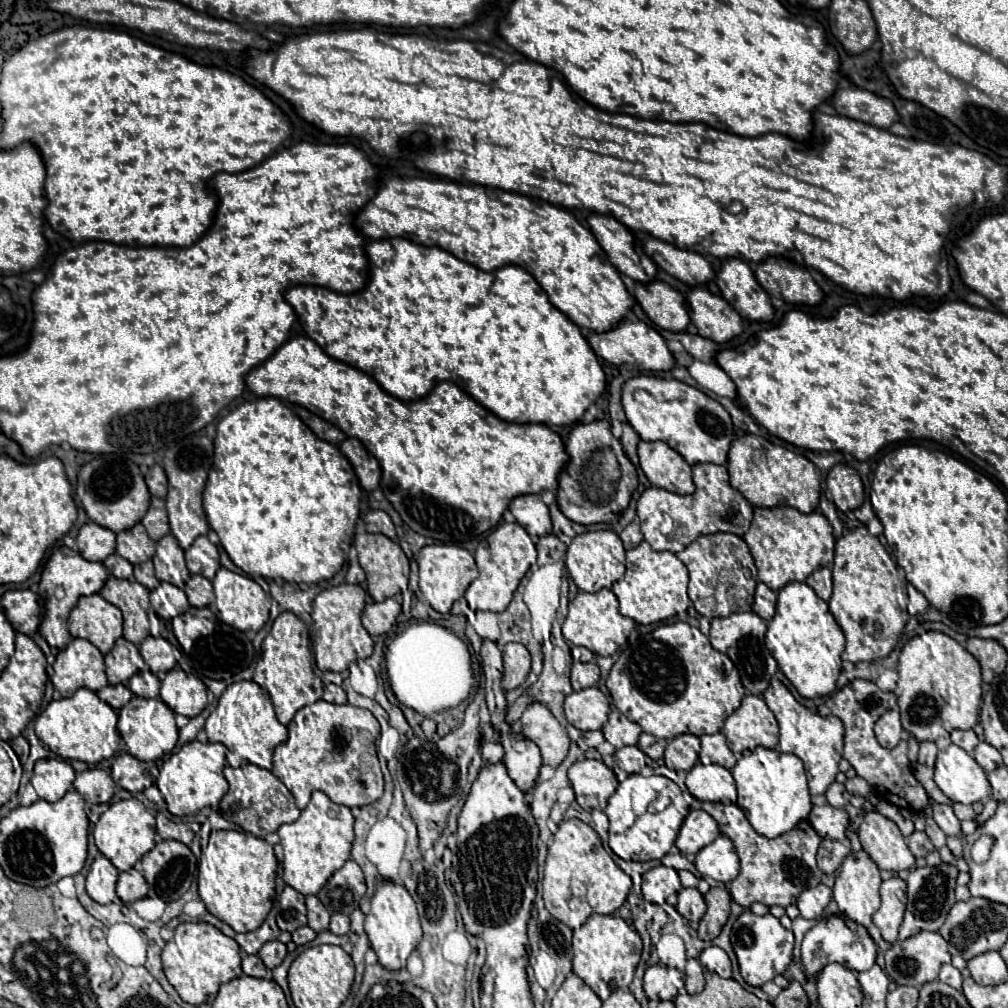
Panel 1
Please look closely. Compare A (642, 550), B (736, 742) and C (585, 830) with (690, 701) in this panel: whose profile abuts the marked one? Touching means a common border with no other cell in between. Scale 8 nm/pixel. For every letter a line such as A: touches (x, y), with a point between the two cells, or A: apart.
A: touches (660, 623)
B: touches (732, 712)
C: apart

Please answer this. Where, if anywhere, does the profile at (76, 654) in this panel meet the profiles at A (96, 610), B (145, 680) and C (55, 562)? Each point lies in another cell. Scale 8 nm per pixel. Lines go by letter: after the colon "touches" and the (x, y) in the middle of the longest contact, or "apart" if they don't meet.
A: touches (90, 643)
B: apart
C: touches (65, 647)

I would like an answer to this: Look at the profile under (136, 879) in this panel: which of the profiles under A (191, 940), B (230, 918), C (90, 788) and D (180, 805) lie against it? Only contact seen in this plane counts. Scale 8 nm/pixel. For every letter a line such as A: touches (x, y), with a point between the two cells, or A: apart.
A: apart
B: apart
C: apart
D: apart

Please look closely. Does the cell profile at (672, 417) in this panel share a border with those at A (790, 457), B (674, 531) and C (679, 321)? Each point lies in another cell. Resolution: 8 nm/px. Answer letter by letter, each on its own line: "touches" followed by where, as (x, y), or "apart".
A: touches (728, 449)
B: touches (709, 463)
C: apart

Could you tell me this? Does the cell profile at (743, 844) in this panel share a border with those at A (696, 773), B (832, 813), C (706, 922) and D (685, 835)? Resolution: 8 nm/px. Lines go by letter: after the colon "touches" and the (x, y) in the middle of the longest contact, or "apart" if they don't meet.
A: touches (714, 801)
B: touches (814, 829)
C: touches (729, 892)
D: touches (711, 816)

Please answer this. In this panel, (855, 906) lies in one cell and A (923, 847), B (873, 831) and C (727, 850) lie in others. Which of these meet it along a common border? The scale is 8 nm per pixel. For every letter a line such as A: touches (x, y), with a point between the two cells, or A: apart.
A: apart
B: touches (871, 860)
C: apart

